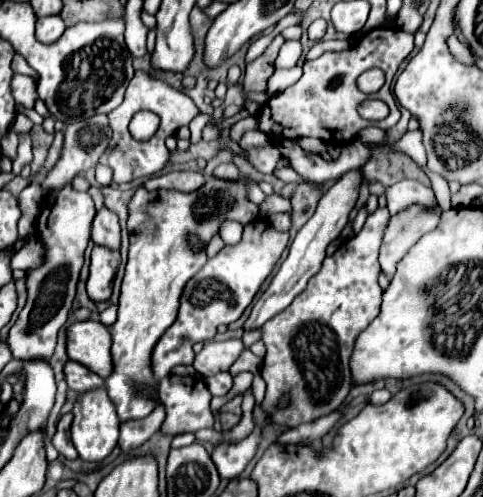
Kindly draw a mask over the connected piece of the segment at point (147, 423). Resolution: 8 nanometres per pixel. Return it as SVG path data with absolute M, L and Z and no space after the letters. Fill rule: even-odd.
M157 403L157 407L151 411L149 417L141 419L141 421L125 421L121 423L121 437L119 437L119 445L121 449L129 451L133 447L143 445L165 421L165 407L161 403Z

